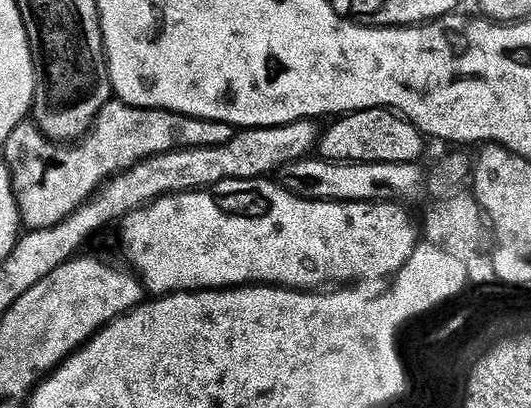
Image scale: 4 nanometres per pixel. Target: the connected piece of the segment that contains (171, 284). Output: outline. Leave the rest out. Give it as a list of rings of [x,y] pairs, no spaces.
[[[264,176],[262,178],[230,178],[224,182],[218,182],[217,185],[206,190],[190,190],[188,194],[166,194],[164,198],[157,198],[153,202],[148,202],[146,205],[138,206],[135,210],[130,210],[121,219],[121,225],[118,227],[119,238],[123,241],[123,250],[127,253],[127,258],[131,261],[130,269],[141,279],[146,293],[151,296],[166,296],[169,294],[177,294],[180,292],[194,292],[197,290],[221,290],[224,288],[238,288],[248,284],[270,284],[280,288],[323,288],[326,282],[339,281],[339,284],[351,284],[354,278],[387,278],[399,273],[401,267],[411,259],[411,253],[415,251],[417,239],[415,239],[415,230],[411,227],[411,218],[402,210],[400,203],[395,200],[376,200],[373,202],[312,202],[309,198],[298,198],[296,194],[292,194],[286,186],[280,184],[278,181],[272,180],[270,177]]]

